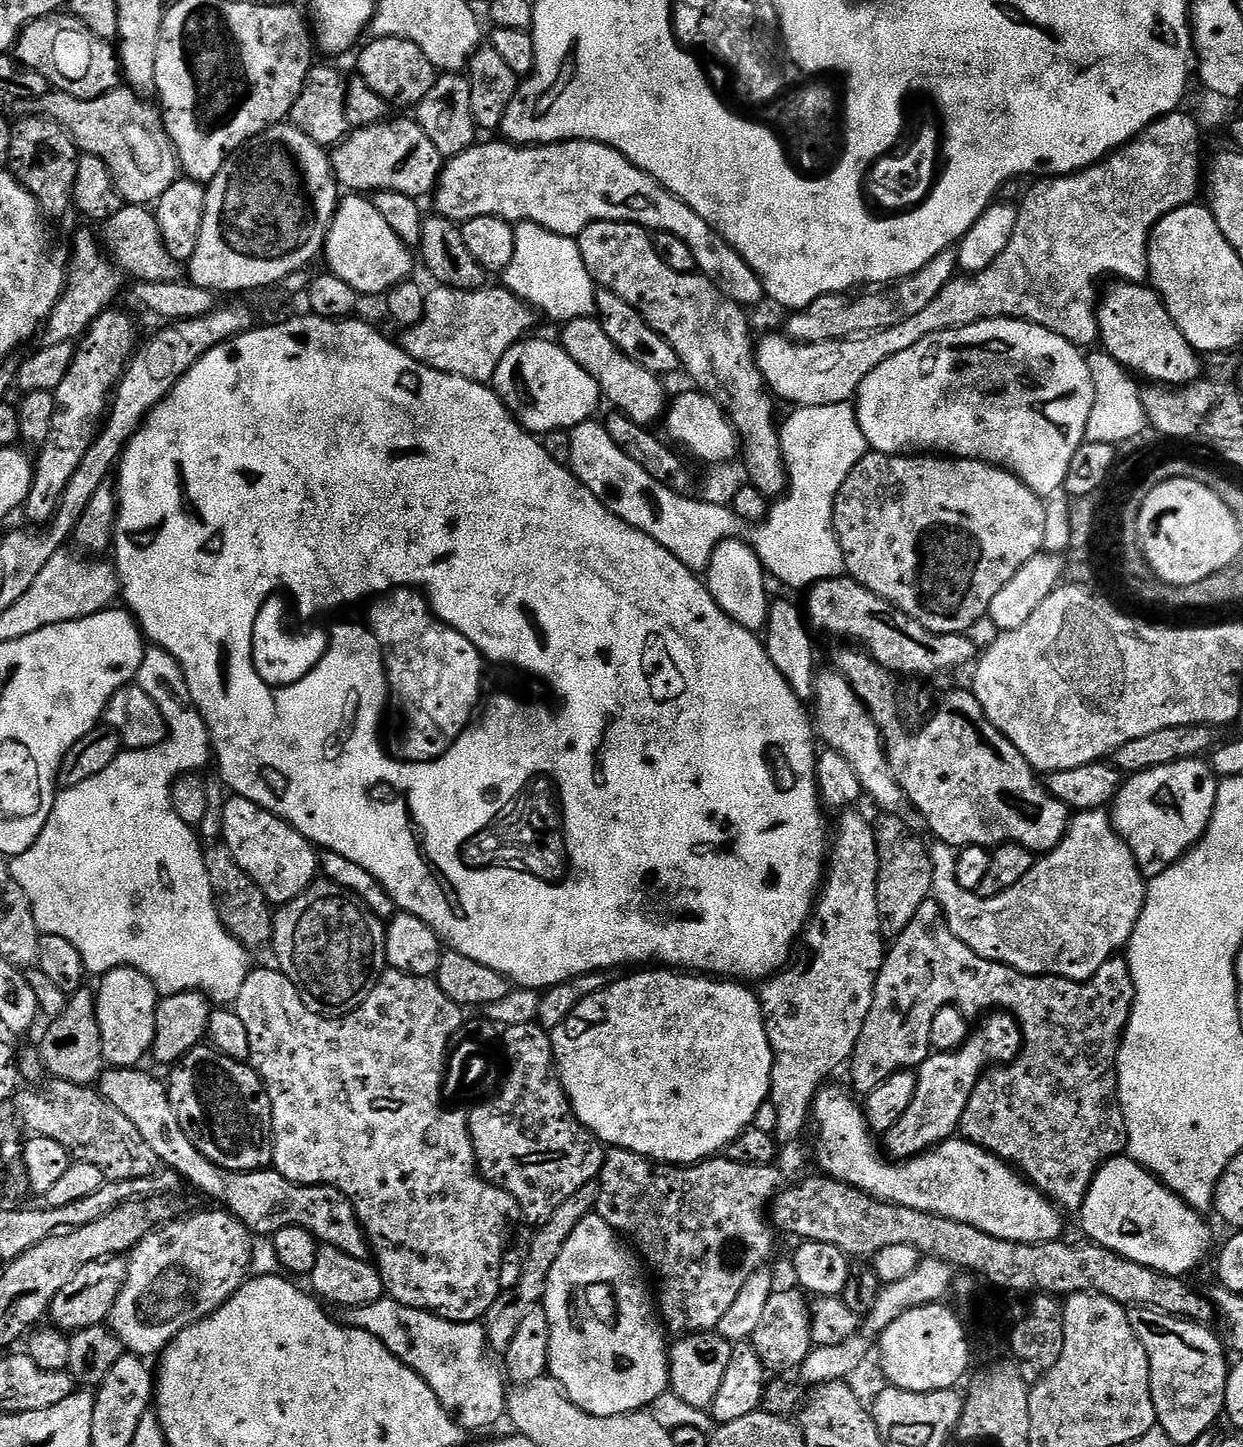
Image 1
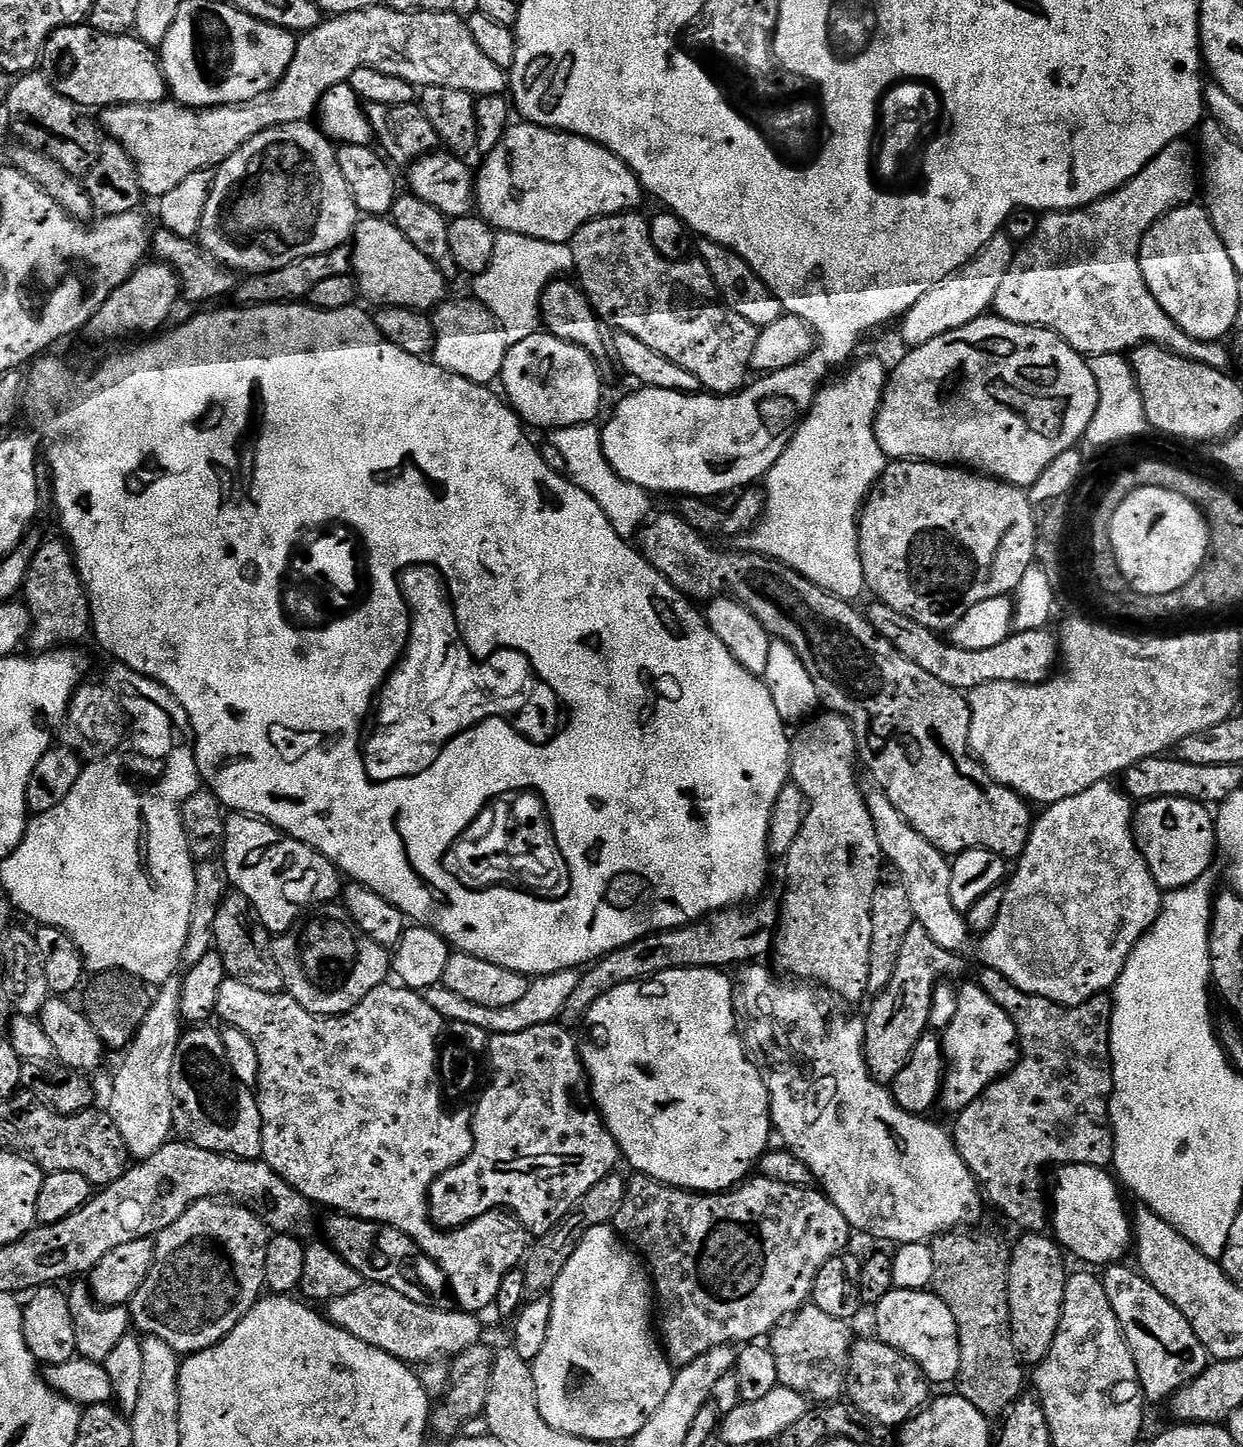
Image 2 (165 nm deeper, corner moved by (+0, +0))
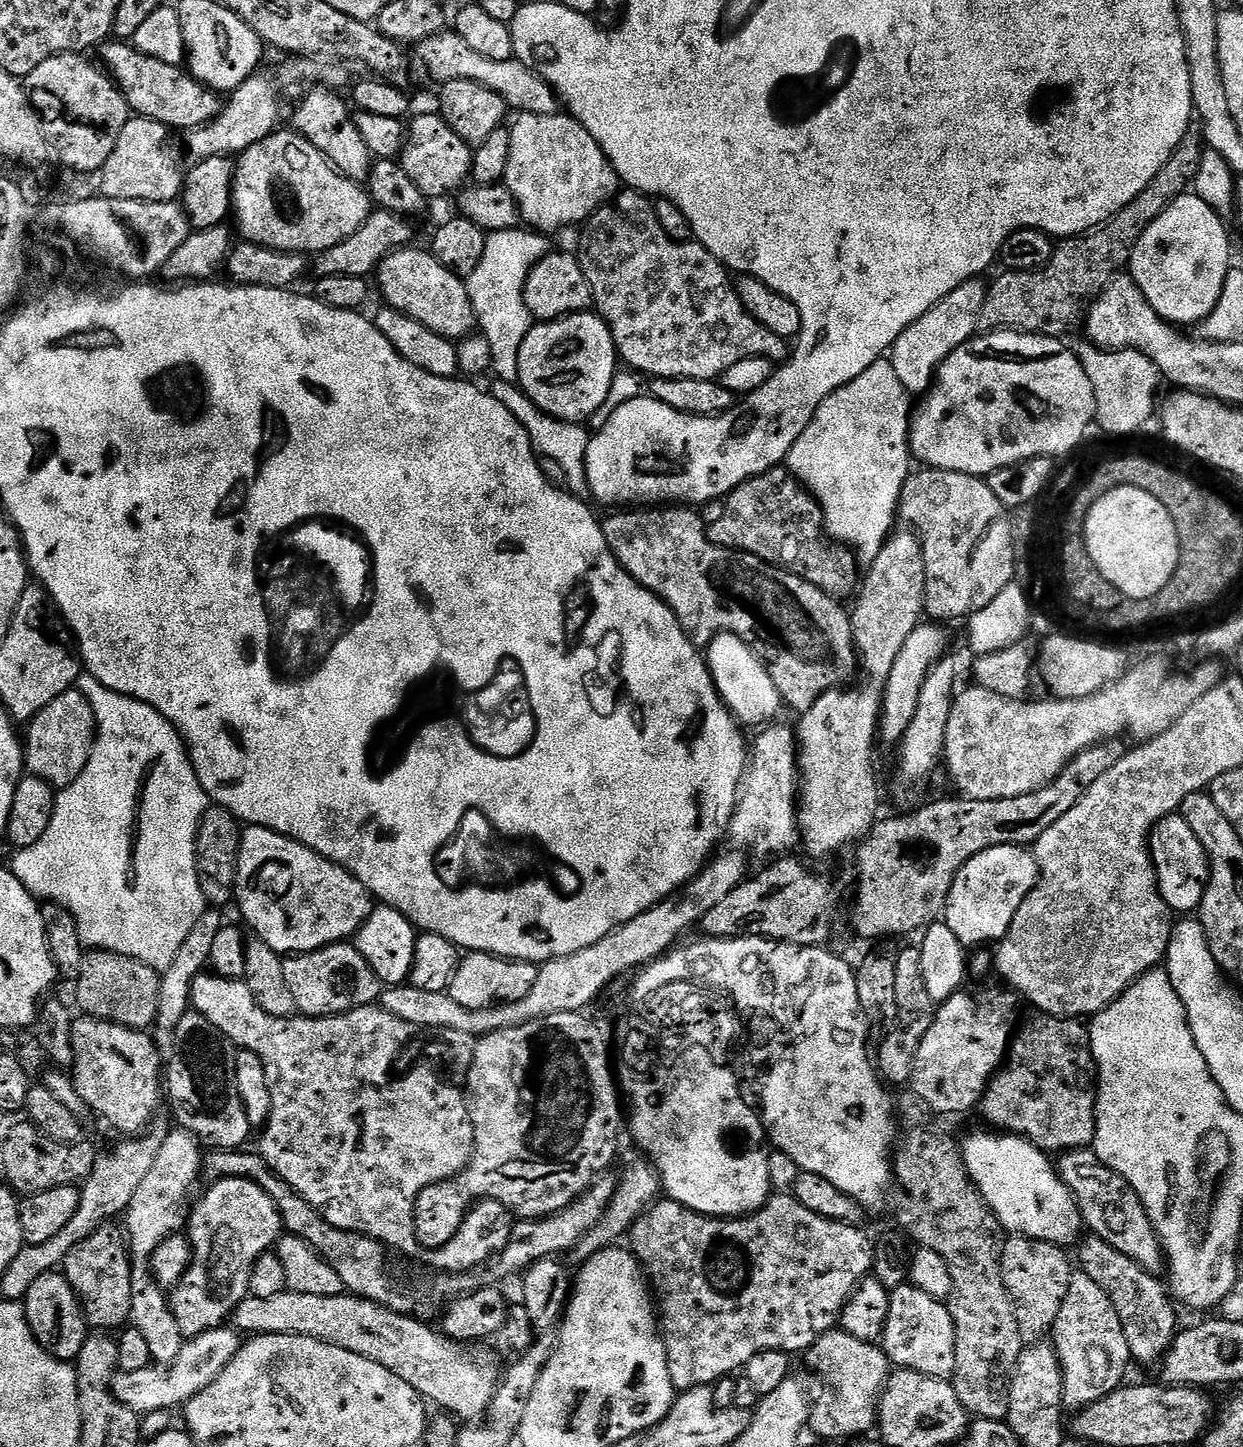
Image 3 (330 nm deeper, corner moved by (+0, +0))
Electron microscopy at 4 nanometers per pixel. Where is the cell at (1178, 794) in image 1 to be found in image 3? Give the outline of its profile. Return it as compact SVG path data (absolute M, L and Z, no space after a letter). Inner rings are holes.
M1178 814L1162 818L1152 827L1150 851L1156 884L1168 907L1176 914L1195 913L1204 897L1204 887L1208 885L1208 856L1194 830L1190 830Z

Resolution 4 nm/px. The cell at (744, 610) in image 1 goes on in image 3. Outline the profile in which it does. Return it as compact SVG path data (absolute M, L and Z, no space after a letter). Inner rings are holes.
M720 632L706 648L708 668L712 671L712 681L716 690L724 700L728 711L736 717L741 725L767 725L782 709L782 701L778 694L778 686L768 673L768 666L753 652L752 647L742 638L729 632Z

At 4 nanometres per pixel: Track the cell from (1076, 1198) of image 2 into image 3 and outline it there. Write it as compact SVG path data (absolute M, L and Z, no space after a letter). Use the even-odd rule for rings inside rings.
M984 1130L988 1132L976 1132L973 1136L968 1136L965 1140L962 1140L962 1155L964 1157L964 1165L966 1170L970 1174L972 1183L976 1185L976 1189L980 1192L980 1196L988 1203L989 1210L995 1214L998 1218L1001 1228L1005 1233L1015 1234L1018 1236L1029 1236L1035 1240L1041 1240L1042 1242L1050 1242L1051 1244L1059 1244L1061 1246L1069 1246L1068 1244L1075 1245L1082 1236L1082 1221L1080 1218L1080 1212L1076 1209L1076 1199L1074 1194L1064 1183L1060 1177L1057 1165L1052 1164L1050 1161L1049 1153L1045 1152L1043 1148L1038 1148L1036 1145L1031 1144L1028 1140L1023 1140L1021 1136L1014 1136L1011 1134L997 1134L992 1130Z

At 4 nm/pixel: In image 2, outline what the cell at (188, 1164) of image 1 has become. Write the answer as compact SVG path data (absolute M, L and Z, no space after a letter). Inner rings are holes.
M332 1212L329 1217L329 1220L322 1224L322 1232L324 1228L325 1234L328 1235L326 1243L347 1264L354 1266L354 1270L358 1270L361 1281L398 1290L398 1294L410 1298L410 1302L429 1303L430 1298L424 1293L423 1286L415 1284L408 1273L412 1268L412 1259L418 1256L418 1249L412 1239L402 1234L402 1230L357 1216L345 1216L343 1212Z

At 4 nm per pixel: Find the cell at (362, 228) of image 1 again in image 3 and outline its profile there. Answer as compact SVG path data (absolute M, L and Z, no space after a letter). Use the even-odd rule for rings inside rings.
M409 246L398 252L391 252L380 263L379 276L380 292L384 295L383 303L387 307L414 318L414 322L422 322L426 330L453 342L473 335L477 322L467 283L446 270L446 266L439 264L432 257L431 251L419 252L416 246Z

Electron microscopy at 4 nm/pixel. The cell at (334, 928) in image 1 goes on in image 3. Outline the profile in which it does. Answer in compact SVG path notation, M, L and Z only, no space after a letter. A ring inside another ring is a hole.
M352 942L289 955L284 960L282 974L286 974L288 989L294 994L297 1013L306 1016L341 1016L355 1008L367 1008L379 1001L382 991L380 979Z

